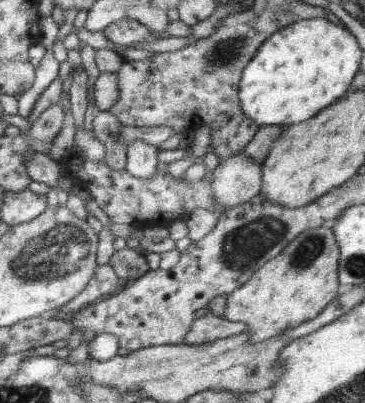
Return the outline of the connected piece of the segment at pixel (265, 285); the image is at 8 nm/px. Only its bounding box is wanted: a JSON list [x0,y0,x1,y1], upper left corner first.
[223,226,340,344]

